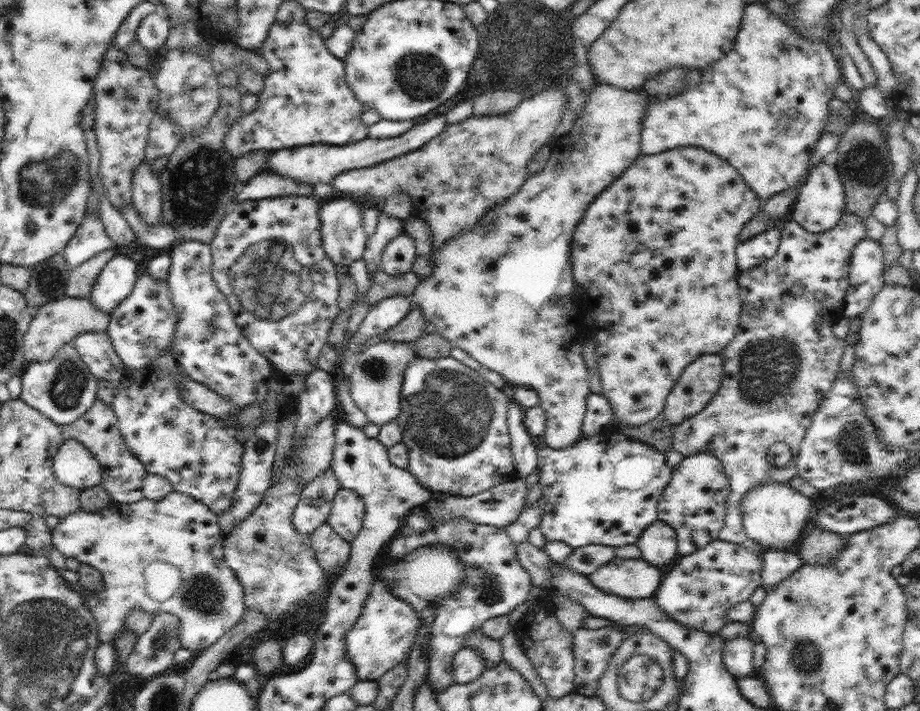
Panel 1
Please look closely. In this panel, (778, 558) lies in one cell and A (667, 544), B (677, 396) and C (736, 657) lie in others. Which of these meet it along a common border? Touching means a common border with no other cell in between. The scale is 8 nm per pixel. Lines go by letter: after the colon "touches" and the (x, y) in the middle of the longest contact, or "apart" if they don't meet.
A: apart
B: apart
C: apart

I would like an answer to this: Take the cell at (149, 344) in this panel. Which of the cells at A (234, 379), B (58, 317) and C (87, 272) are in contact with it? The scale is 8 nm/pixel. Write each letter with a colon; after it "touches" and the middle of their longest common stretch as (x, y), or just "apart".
A: touches (174, 310)
B: touches (108, 323)
C: apart

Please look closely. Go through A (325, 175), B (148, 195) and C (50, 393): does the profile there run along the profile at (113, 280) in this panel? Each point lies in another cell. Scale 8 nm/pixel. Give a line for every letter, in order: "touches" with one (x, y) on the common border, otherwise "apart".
A: apart
B: apart
C: apart

